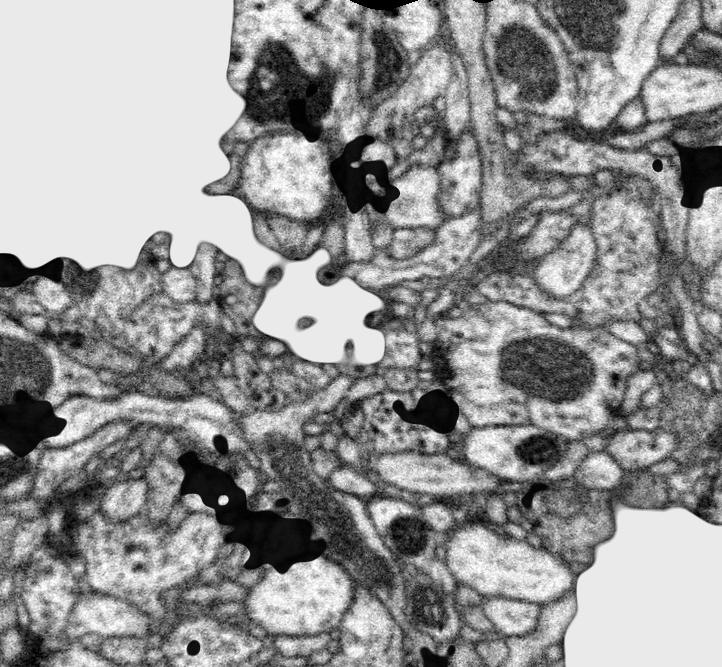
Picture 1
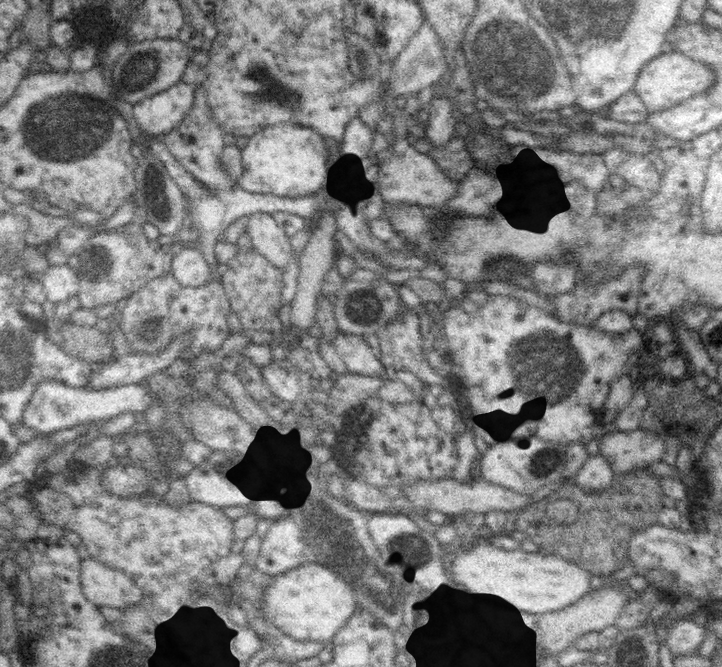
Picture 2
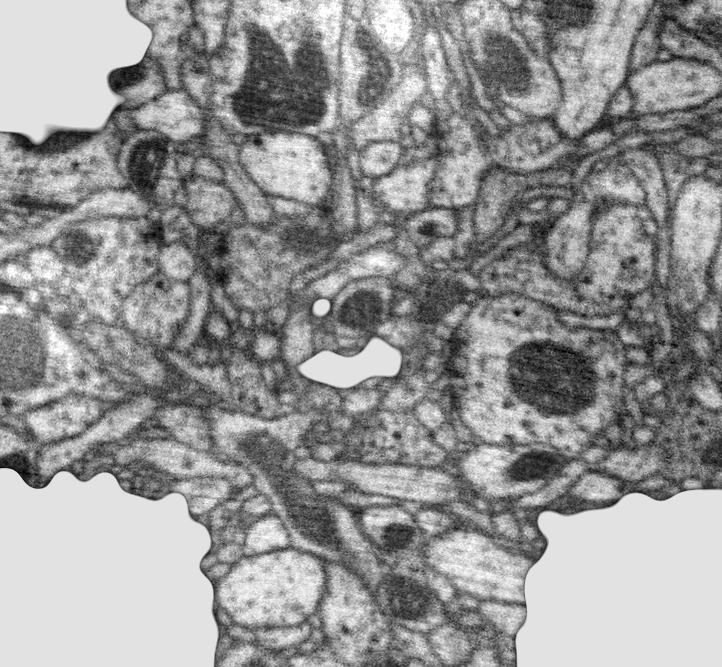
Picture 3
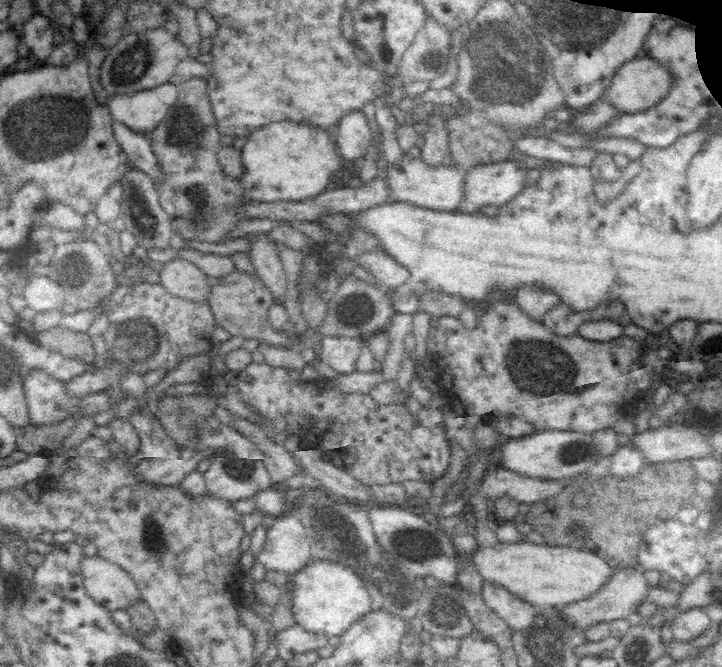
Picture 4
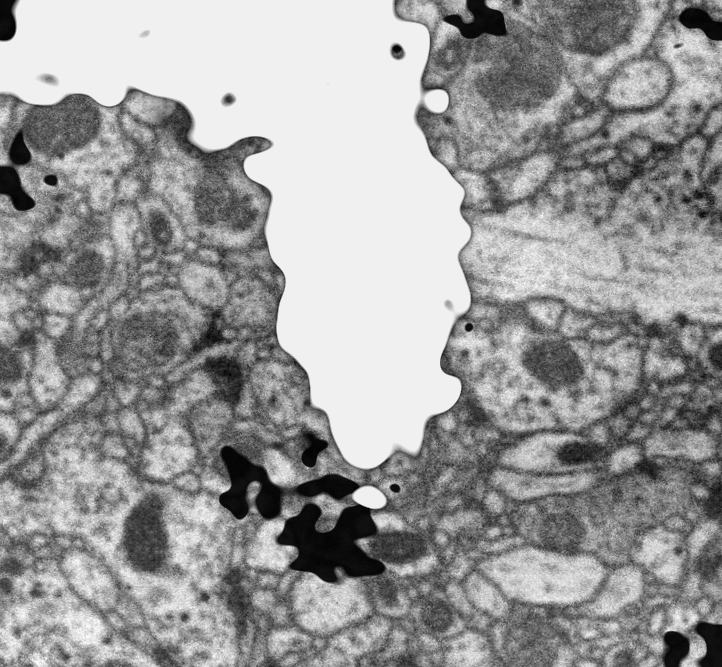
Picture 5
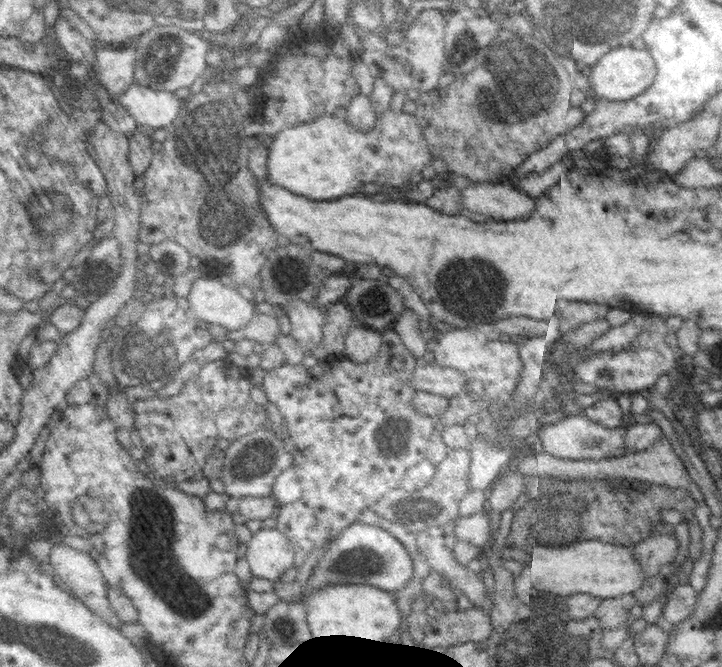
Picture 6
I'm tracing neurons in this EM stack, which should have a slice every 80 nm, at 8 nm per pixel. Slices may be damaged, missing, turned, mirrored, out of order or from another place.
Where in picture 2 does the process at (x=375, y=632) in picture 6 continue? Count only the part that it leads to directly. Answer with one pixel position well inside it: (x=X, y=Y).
(x=312, y=603)

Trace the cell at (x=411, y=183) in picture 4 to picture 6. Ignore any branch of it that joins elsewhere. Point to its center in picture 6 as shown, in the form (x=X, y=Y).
(x=495, y=202)

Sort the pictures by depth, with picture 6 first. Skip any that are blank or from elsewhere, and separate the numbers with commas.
6, 5, 4, 2, 1, 3

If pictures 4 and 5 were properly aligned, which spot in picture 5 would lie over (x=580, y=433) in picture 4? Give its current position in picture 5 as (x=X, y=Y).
(x=568, y=434)

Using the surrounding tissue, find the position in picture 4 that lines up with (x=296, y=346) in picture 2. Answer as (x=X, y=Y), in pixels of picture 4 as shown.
(x=280, y=352)

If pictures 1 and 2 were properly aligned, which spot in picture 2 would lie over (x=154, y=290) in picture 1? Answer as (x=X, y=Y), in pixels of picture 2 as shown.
(x=160, y=274)

